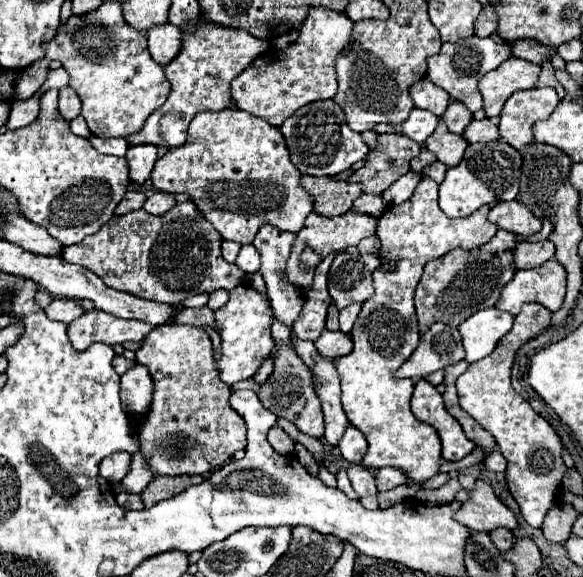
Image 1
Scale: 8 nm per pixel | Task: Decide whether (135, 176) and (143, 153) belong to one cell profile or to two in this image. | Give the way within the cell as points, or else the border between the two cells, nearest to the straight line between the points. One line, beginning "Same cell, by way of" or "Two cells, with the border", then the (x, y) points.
Same cell, by way of (140, 160)

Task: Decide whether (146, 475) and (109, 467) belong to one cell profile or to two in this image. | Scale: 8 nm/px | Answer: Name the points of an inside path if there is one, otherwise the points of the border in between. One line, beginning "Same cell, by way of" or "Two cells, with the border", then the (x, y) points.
Two cells, with the border (111, 483), (119, 482), (120, 480), (122, 480), (122, 478), (124, 478), (124, 476), (126, 476), (131, 466), (132, 455)

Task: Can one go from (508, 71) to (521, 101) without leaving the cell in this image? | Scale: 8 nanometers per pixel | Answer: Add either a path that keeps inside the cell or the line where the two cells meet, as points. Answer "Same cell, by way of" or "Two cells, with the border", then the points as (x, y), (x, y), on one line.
Two cells, with the border (498, 119), (506, 100), (511, 98), (514, 92), (536, 87)

